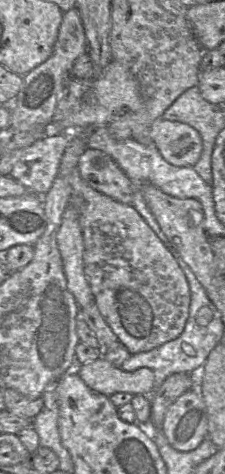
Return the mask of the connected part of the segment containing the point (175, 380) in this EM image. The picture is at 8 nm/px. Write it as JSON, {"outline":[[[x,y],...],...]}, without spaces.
{"outline":[[[175,373],[168,376],[151,397],[148,428],[161,429],[168,407],[190,389],[192,389],[190,373]]]}

